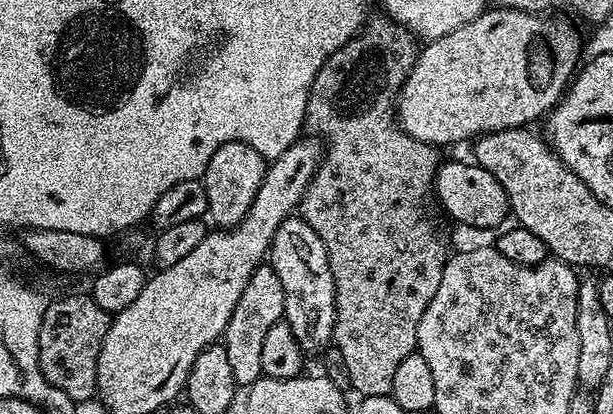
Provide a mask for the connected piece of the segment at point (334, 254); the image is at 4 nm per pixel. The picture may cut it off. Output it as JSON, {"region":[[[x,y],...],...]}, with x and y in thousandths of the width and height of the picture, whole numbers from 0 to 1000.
{"region":[[[607,39],[594,58],[592,68],[573,89],[566,104],[556,111],[517,171],[517,181],[507,203],[504,239],[501,242],[501,285],[498,302],[515,333],[530,338],[530,367],[525,389],[520,391],[520,411],[511,423],[504,452],[494,466],[491,488],[491,522],[511,558],[530,587],[530,606],[537,626],[537,645],[543,655],[543,684],[546,686],[546,800],[543,807],[545,841],[553,841],[553,862],[560,870],[560,891],[566,899],[566,920],[586,947],[587,961],[595,959],[630,959],[641,935],[641,903],[654,867],[661,857],[679,850],[680,843],[680,790],[687,780],[687,761],[693,761],[693,742],[713,713],[713,693],[719,693],[719,664],[726,638],[726,609],[723,611],[723,582],[703,556],[700,536],[690,527],[688,476],[698,473],[700,452],[708,449],[710,413],[719,396],[718,362],[706,350],[695,350],[680,336],[674,336],[651,309],[648,290],[648,244],[651,220],[657,210],[657,196],[667,181],[680,135],[680,99],[661,63],[651,60],[630,39]]]}

